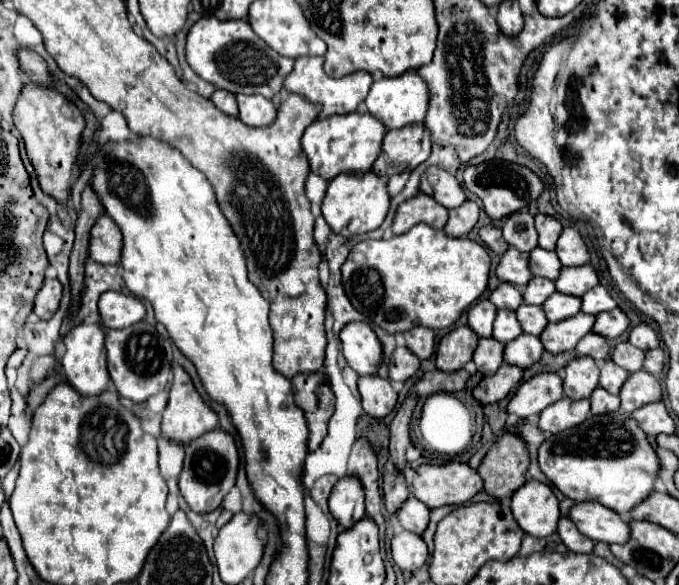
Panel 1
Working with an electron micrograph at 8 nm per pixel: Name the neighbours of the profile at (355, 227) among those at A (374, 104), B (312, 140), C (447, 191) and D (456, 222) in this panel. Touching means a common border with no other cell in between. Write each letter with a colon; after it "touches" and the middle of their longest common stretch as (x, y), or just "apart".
A: apart
B: touches (350, 172)
C: apart
D: apart

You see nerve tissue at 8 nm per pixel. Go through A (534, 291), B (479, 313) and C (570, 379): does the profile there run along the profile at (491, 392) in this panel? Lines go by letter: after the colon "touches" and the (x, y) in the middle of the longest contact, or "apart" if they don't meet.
A: apart
B: apart
C: apart

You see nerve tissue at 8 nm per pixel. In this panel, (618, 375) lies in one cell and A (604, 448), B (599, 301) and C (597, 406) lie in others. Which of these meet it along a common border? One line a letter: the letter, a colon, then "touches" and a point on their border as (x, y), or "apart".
A: apart
B: apart
C: touches (607, 390)

